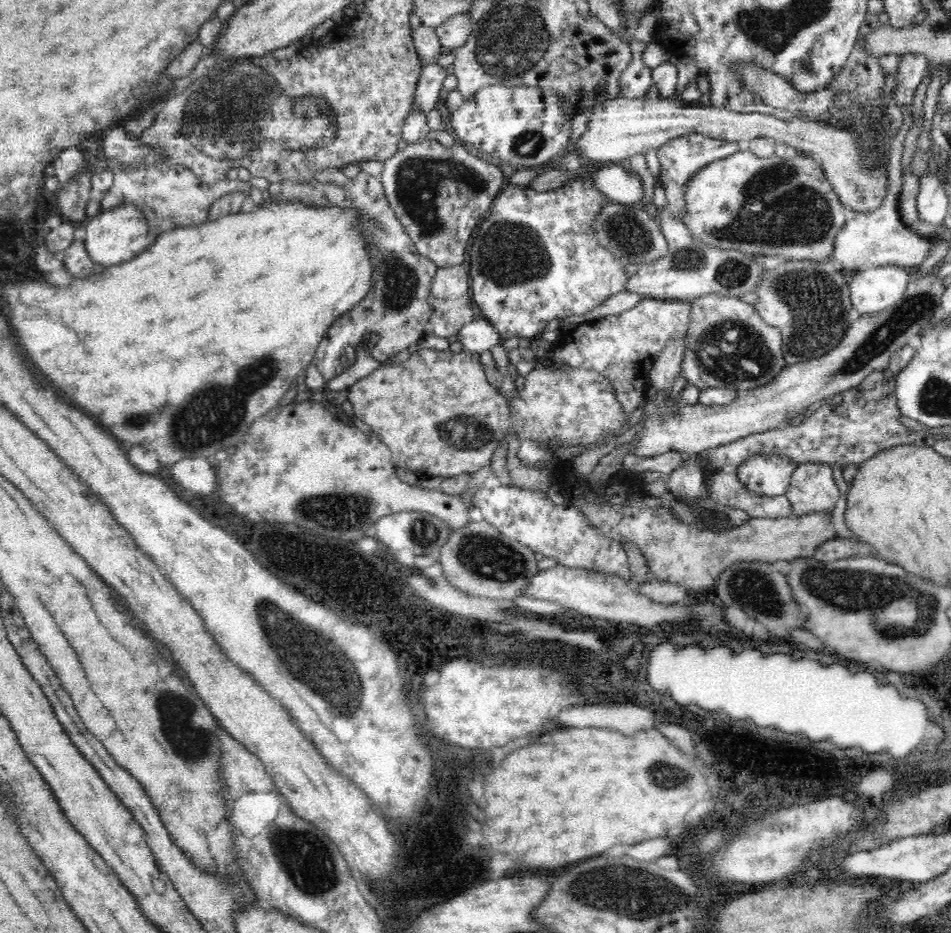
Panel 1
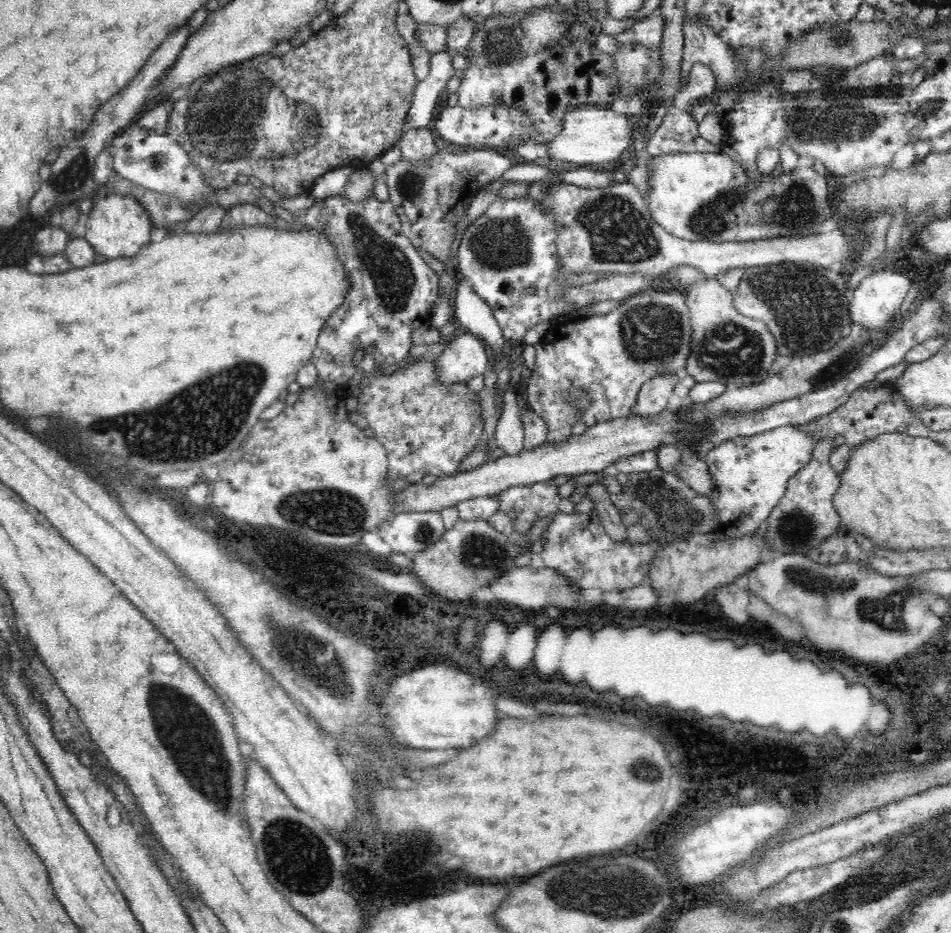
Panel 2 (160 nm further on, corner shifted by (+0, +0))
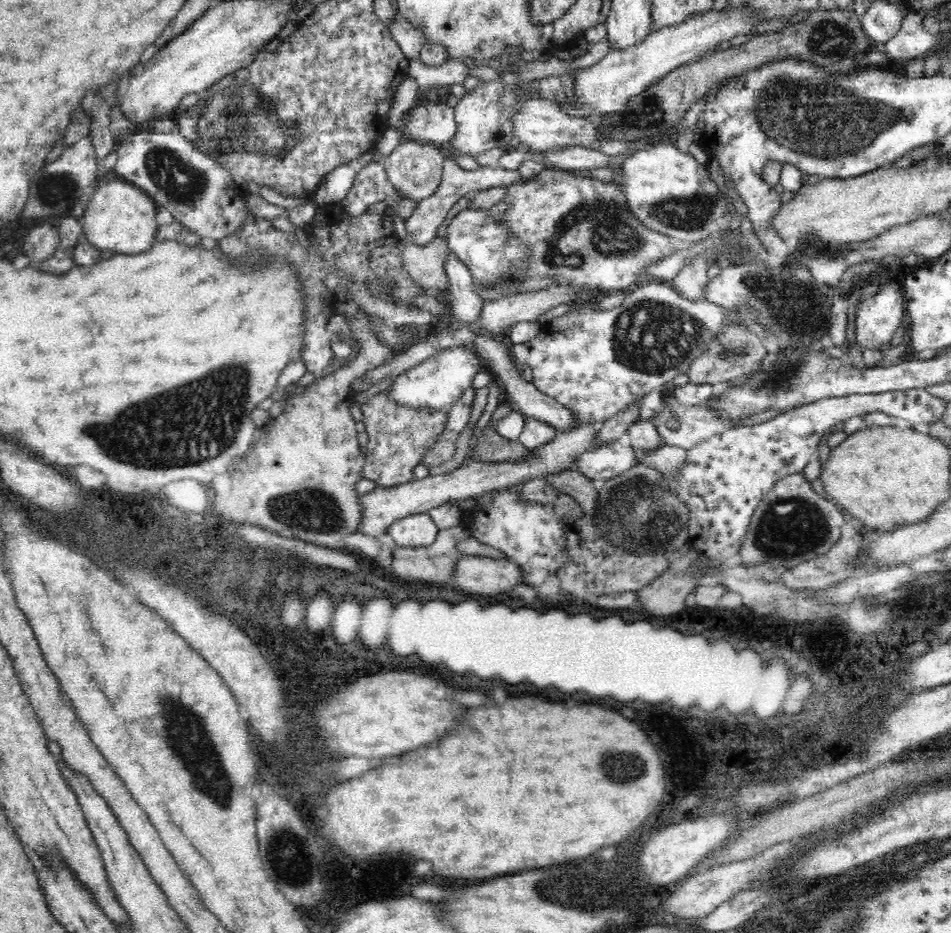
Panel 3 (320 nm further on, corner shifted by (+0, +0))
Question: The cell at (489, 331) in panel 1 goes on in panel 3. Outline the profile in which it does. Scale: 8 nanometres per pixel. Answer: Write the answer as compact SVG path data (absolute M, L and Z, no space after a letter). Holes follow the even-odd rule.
M465 347L444 349L414 368L400 373L382 393L386 393L388 399L392 399L398 405L406 405L410 409L444 410L448 413L465 390L472 386L474 376L482 368L483 361Z

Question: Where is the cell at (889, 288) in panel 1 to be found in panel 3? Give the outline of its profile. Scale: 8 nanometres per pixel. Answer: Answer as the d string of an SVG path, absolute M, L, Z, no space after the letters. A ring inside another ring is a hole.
M898 284L884 286L874 298L864 302L855 319L856 343L861 350L878 349L890 343L902 326L905 300Z

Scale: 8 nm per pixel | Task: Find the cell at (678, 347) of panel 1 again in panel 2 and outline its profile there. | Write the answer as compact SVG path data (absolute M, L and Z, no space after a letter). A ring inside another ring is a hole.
M659 374L645 382L635 396L634 406L632 406L628 417L638 415L638 417L648 418L663 411L672 396L674 384L680 377L681 374Z

